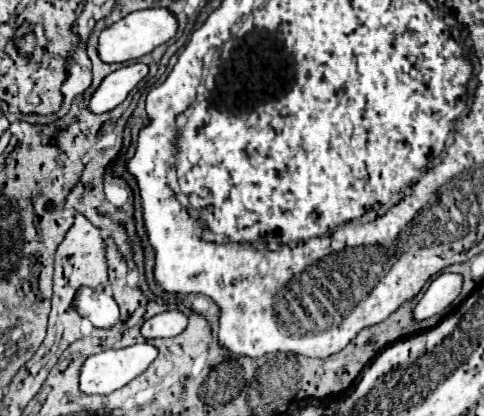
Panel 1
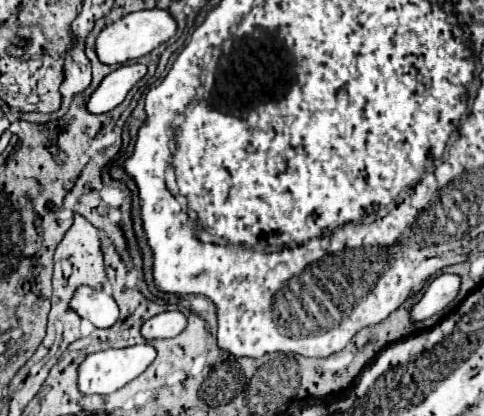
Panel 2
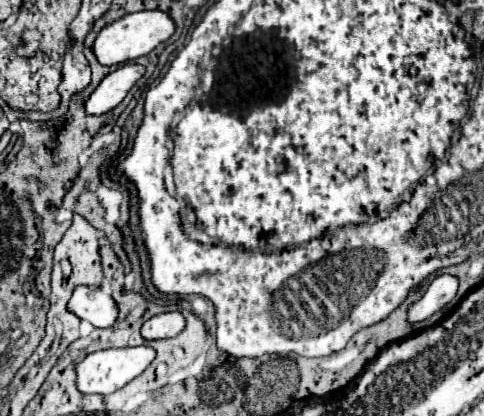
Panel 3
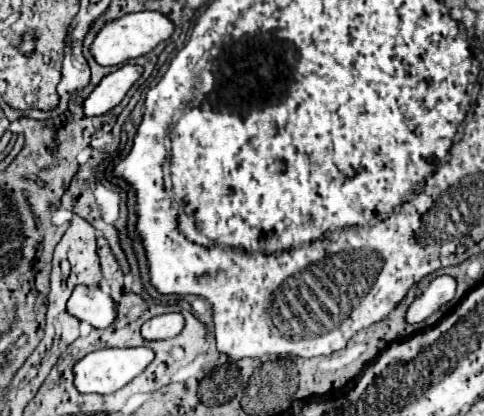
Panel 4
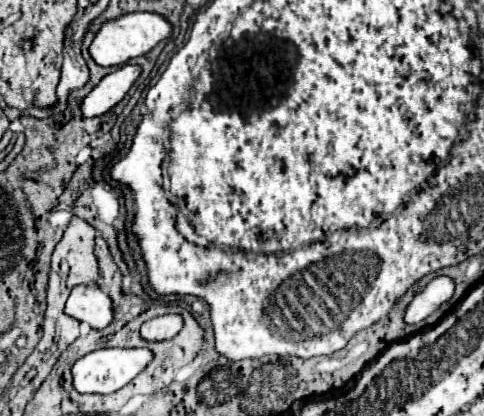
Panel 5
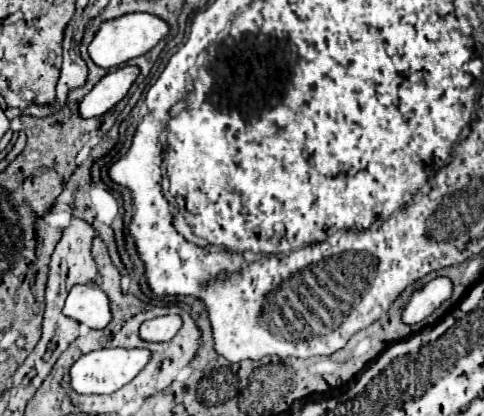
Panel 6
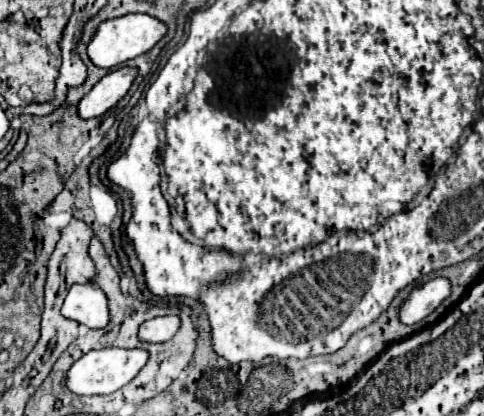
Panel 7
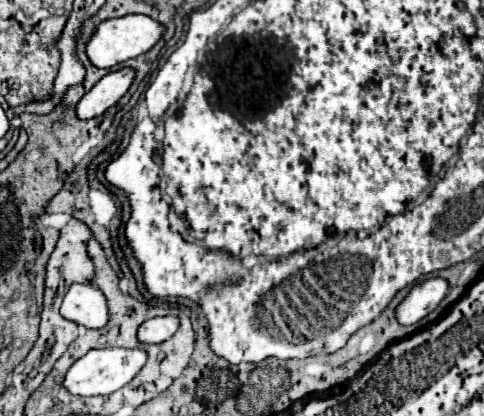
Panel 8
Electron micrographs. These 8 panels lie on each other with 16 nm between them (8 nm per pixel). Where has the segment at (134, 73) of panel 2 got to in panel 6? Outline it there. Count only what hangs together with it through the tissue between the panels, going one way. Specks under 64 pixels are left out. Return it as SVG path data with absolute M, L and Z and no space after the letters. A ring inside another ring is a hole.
M122 66L110 74L106 74L80 102L82 118L94 118L106 114L114 108L130 90L134 80L138 78L138 66Z

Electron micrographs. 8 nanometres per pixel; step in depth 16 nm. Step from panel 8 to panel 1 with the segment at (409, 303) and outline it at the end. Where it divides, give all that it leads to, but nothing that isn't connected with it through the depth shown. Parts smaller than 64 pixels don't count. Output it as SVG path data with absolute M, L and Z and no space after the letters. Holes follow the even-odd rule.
M444 272L436 276L430 282L428 290L424 292L422 300L416 304L414 318L424 320L438 312L444 312L462 292L462 282L464 282L462 274L454 274L454 272Z

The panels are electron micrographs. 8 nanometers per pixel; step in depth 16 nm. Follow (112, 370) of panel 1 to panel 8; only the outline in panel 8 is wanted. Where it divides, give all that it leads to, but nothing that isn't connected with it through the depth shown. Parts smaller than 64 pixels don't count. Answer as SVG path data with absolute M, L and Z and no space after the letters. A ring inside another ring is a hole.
M102 348L102 350L90 350L82 358L78 358L72 368L66 374L64 386L78 396L106 396L116 390L120 390L124 384L128 384L146 364L148 354L142 348Z

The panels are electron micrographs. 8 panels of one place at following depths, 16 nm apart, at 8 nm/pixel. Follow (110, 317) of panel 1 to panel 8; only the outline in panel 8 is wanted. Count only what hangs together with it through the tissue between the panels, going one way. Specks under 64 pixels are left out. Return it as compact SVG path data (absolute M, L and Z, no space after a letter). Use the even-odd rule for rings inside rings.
M72 284L66 292L60 314L86 328L104 328L110 320L106 296L92 284Z

